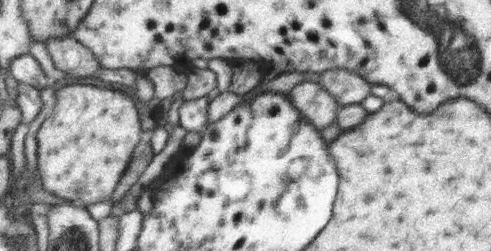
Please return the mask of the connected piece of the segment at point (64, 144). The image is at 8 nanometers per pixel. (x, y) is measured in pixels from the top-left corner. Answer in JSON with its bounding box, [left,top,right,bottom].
[37,84,146,207]

